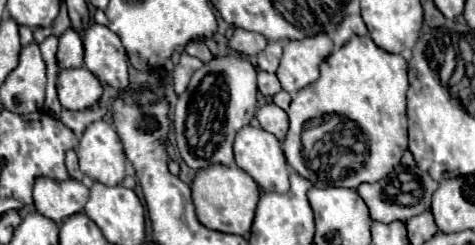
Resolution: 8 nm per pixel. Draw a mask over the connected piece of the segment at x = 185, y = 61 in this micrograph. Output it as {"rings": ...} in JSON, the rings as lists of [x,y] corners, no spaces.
{"rings":[[[183,52],[181,58],[179,58],[179,64],[177,64],[175,70],[173,70],[173,86],[175,86],[175,94],[177,94],[177,96],[185,92],[191,76],[193,76],[193,72],[195,72],[197,68],[201,68],[201,60],[189,56],[187,52]]]}

